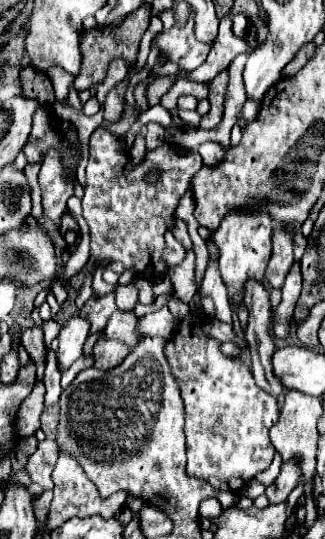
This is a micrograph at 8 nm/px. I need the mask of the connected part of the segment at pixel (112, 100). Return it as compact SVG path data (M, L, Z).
M128 80L120 82L108 96L106 96L106 102L104 102L104 116L106 116L106 122L116 122L122 114L122 98L124 98L124 92L126 92L126 86L128 86Z

